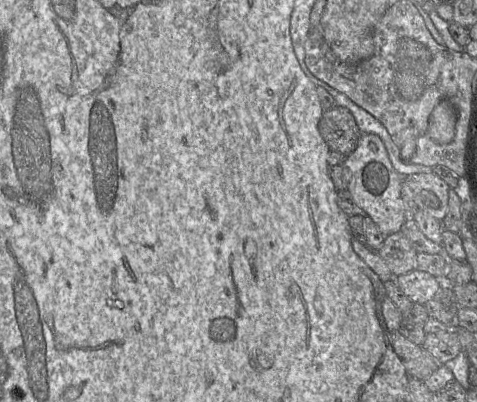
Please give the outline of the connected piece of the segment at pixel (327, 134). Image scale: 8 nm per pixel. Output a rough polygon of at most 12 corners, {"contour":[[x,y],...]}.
{"contour":[[341,105],[323,111],[318,130],[345,157],[362,134]]}

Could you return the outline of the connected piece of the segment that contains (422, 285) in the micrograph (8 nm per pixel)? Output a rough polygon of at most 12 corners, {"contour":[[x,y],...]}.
{"contour":[[419,269],[394,277],[412,303],[425,304],[442,279]]}

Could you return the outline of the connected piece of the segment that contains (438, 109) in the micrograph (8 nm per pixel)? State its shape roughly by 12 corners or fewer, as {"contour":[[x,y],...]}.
{"contour":[[448,100],[432,110],[427,135],[439,144],[455,135],[457,112]]}

